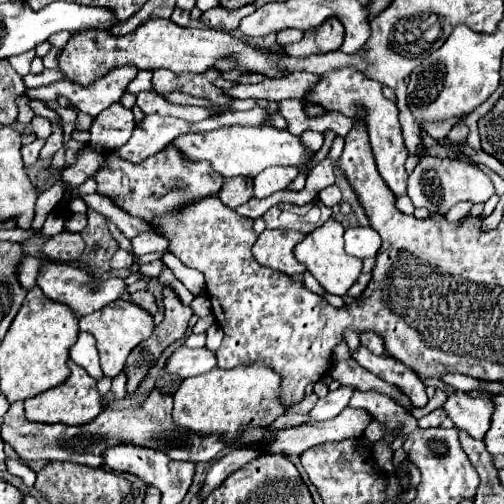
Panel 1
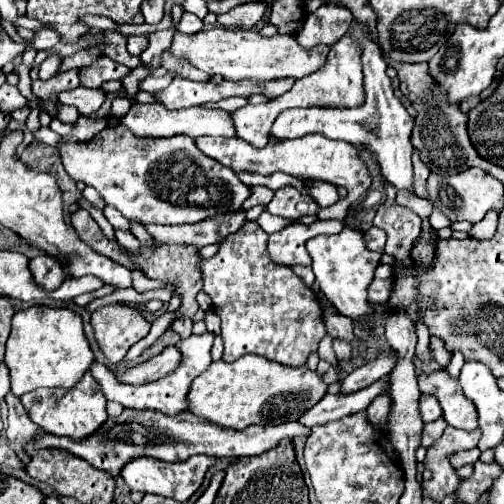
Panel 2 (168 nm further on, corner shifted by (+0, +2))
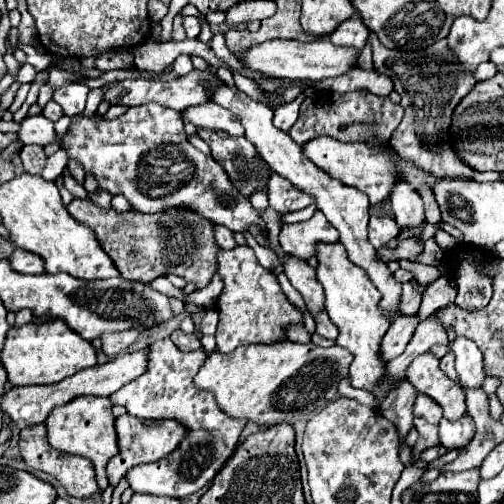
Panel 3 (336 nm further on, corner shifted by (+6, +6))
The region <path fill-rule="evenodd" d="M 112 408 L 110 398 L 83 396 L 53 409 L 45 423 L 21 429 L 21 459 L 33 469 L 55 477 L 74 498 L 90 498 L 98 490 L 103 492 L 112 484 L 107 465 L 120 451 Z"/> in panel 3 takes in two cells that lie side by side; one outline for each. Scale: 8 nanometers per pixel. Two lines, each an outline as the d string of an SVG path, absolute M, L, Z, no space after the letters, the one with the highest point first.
M76 397L69 404L53 409L45 422L47 439L53 449L62 451L62 453L85 457L91 462L100 492L112 484L109 479L109 472L107 472L107 465L110 460L118 456L120 451L119 436L116 432L115 415L113 415L112 408L113 404L107 397Z
M45 423L21 429L19 436L21 459L33 469L44 471L55 477L64 486L68 495L79 499L90 498L99 490L91 462L85 457L62 453L62 451L53 449L47 439Z

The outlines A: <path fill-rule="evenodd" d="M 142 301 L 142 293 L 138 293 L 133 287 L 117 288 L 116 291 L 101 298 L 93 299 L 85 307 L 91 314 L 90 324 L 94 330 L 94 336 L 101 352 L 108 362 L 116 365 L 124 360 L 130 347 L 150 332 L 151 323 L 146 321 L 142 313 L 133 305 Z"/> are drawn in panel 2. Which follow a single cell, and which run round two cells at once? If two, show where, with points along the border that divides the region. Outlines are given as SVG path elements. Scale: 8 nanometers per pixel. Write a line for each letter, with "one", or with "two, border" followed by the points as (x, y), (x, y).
A: two, border (132, 305), (121, 302), (104, 304), (90, 313)

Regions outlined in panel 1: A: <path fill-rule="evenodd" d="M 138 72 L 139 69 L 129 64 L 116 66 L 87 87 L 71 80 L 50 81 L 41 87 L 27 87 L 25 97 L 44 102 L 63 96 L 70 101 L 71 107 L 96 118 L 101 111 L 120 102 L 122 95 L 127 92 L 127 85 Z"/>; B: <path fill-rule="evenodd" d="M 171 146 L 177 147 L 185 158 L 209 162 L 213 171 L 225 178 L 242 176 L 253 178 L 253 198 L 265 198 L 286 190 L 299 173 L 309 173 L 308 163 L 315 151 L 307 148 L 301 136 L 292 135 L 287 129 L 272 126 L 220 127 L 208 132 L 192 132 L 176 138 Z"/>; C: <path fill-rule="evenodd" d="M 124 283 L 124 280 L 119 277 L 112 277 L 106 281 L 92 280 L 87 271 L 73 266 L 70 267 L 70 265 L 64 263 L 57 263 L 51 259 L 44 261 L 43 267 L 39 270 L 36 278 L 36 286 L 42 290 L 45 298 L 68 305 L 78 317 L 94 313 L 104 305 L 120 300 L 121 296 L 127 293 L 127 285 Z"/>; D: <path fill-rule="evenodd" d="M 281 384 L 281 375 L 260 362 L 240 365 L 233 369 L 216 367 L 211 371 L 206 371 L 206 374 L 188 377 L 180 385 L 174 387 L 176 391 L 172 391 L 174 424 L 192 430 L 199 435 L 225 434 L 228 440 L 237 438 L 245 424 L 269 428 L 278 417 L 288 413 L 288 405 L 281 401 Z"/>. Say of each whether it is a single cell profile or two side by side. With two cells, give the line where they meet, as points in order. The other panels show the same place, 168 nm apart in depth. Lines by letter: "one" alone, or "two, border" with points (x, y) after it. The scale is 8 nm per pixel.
A: one
B: two, border (299, 172), (295, 166), (271, 165), (261, 170), (253, 178)
C: one
D: one

